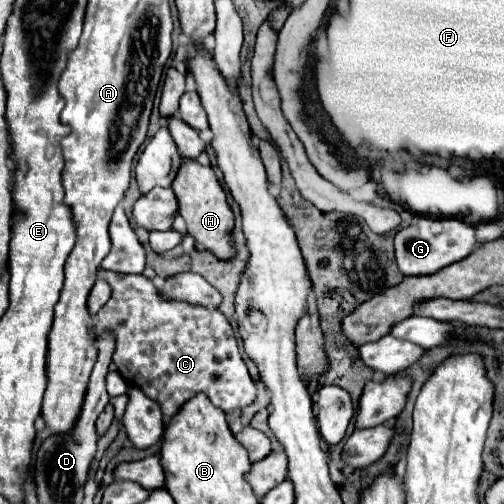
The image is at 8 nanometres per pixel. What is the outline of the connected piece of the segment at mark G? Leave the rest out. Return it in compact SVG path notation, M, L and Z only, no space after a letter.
M420 216L414 220L412 226L396 232L396 238L394 238L396 262L404 276L424 276L424 274L438 272L448 264L464 260L472 252L476 242L478 238L474 234L474 226L468 226L456 218Z

